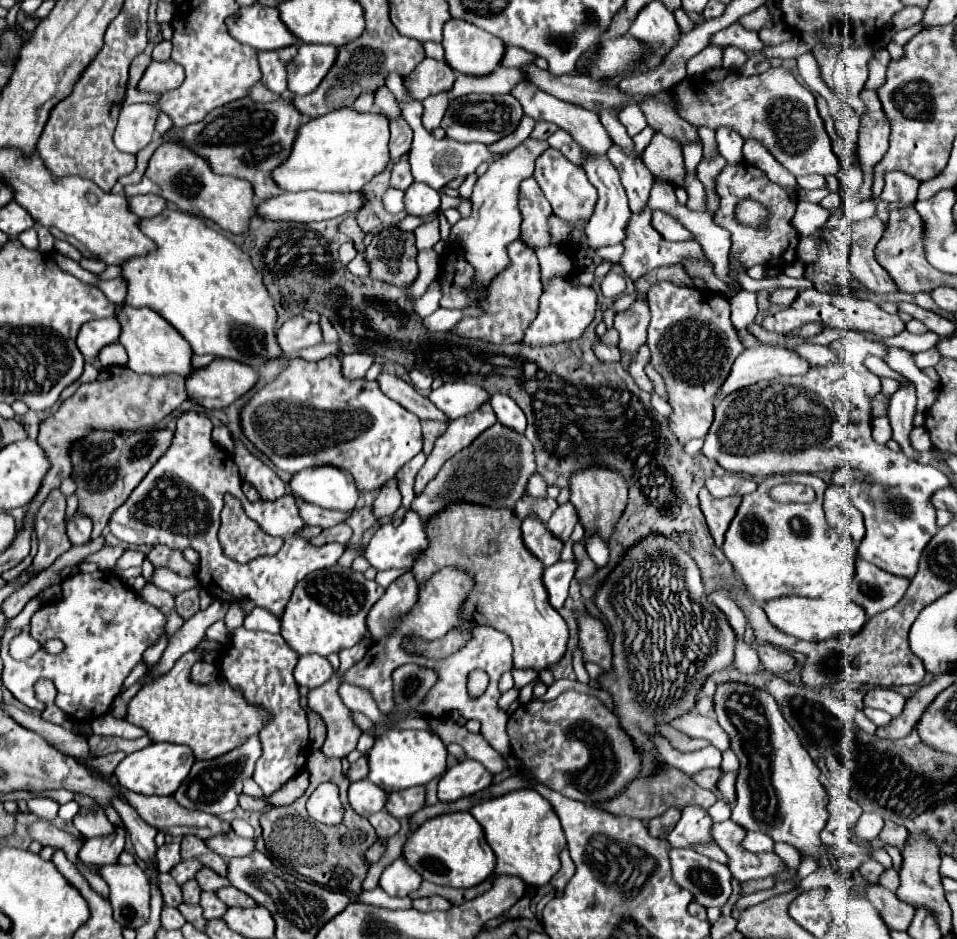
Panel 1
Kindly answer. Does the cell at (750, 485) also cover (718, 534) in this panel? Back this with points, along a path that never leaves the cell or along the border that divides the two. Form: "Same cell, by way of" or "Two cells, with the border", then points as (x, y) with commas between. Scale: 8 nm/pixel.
Two cells, with the border (705, 487), (707, 487), (707, 490), (709, 490), (709, 492), (715, 498), (721, 499), (736, 495), (742, 497)

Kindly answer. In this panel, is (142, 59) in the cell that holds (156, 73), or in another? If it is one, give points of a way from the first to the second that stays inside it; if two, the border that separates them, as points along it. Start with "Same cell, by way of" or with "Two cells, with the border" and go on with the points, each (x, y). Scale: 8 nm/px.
Two cells, with the border (137, 87), (139, 80), (141, 80), (143, 74), (145, 73), (145, 70), (151, 65), (152, 61)

